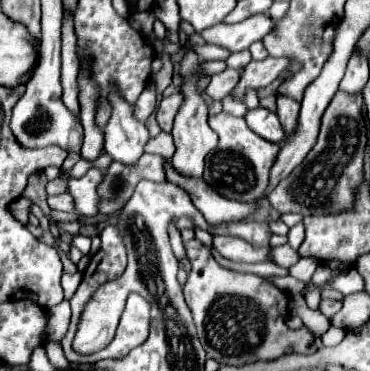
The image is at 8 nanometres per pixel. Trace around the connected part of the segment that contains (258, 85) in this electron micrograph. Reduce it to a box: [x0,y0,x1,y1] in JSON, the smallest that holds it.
[233,56,289,102]

